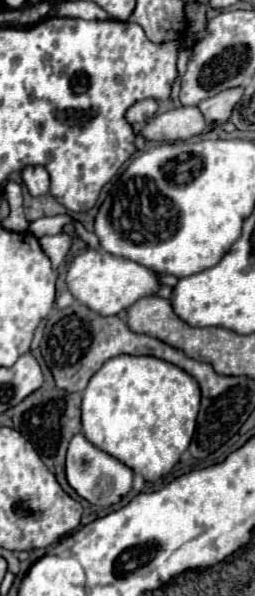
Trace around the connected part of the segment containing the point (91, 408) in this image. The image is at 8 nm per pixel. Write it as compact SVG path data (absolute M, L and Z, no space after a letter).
M116 356L90 378L82 394L82 432L100 450L154 482L168 474L188 448L200 408L198 382L182 368L146 356Z

